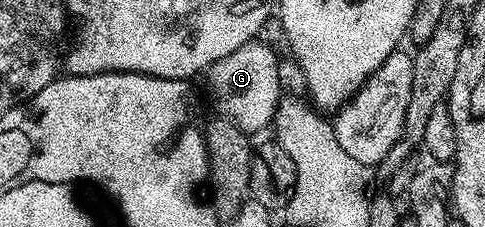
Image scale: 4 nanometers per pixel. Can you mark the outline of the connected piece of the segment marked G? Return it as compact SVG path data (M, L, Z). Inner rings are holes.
M255 39L244 43L244 47L236 47L232 55L224 55L224 59L216 59L210 68L205 70L206 85L210 88L210 97L214 100L214 113L228 119L240 131L248 135L255 135L261 129L269 130L274 123L274 116L278 114L278 105L284 96L282 90L282 73L278 70L278 57L270 45L265 45L262 39Z

